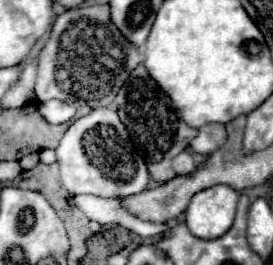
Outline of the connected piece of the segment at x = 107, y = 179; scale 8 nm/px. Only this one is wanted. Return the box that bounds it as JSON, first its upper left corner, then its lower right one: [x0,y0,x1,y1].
[55,108,149,198]

